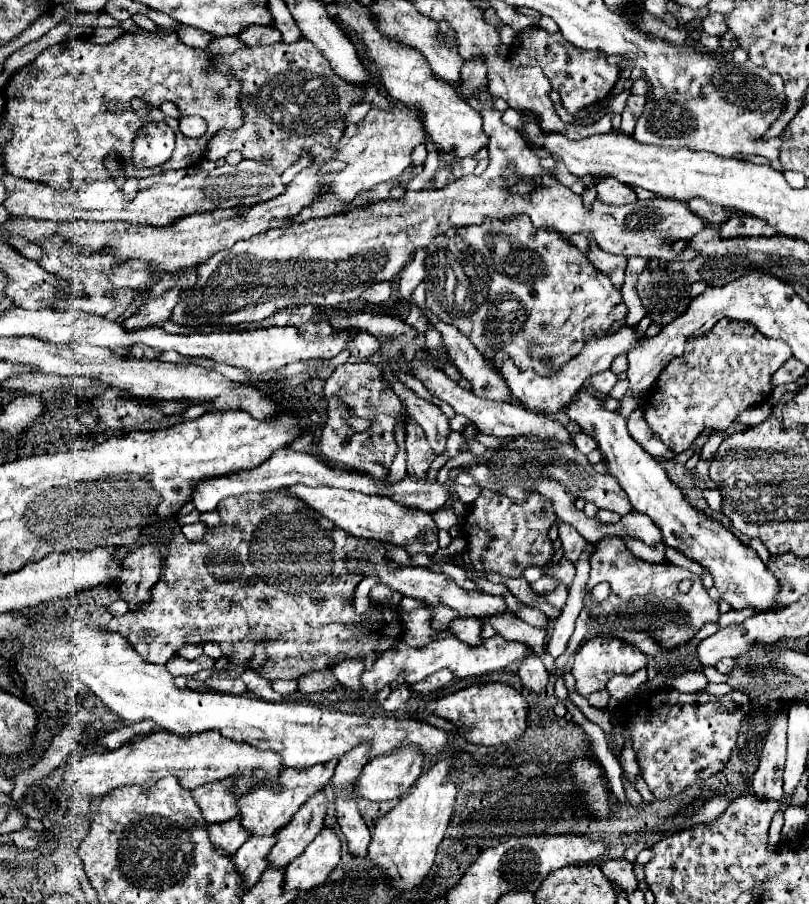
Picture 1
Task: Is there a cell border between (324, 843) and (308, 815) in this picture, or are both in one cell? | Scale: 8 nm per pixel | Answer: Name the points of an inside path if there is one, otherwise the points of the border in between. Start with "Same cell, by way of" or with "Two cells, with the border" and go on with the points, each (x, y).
Two cells, with the border (284, 869), (303, 854), (309, 847), (309, 844), (315, 840), (317, 834), (324, 828)

